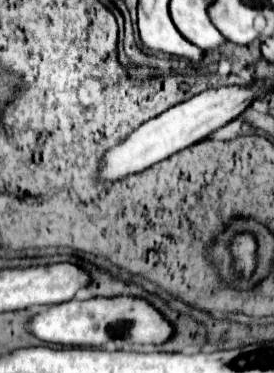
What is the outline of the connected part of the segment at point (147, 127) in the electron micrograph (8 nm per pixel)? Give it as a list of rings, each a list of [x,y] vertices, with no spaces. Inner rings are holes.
[[[234,85],[234,87],[218,87],[218,89],[198,93],[192,99],[170,107],[162,115],[158,115],[158,117],[142,123],[138,129],[134,129],[122,143],[106,149],[98,163],[96,179],[100,183],[108,183],[108,181],[112,183],[112,181],[120,181],[128,175],[134,175],[134,173],[140,173],[140,171],[152,167],[154,163],[178,153],[180,149],[186,149],[194,143],[206,139],[210,133],[214,133],[216,129],[224,127],[226,123],[236,119],[256,97],[258,97],[258,93],[254,91],[254,87],[236,87]]]

